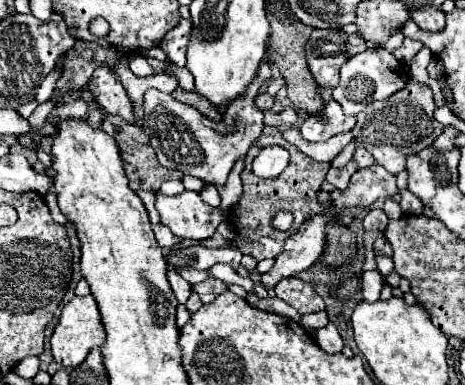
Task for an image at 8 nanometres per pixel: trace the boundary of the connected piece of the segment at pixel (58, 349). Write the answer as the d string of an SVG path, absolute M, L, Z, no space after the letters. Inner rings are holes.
M86 295L86 297L74 297L72 301L68 301L66 307L62 309L60 321L54 327L54 333L50 339L50 347L56 363L74 369L88 357L88 353L94 347L102 347L102 343L104 343L104 329L102 329L102 321L100 321L100 313L94 297Z

